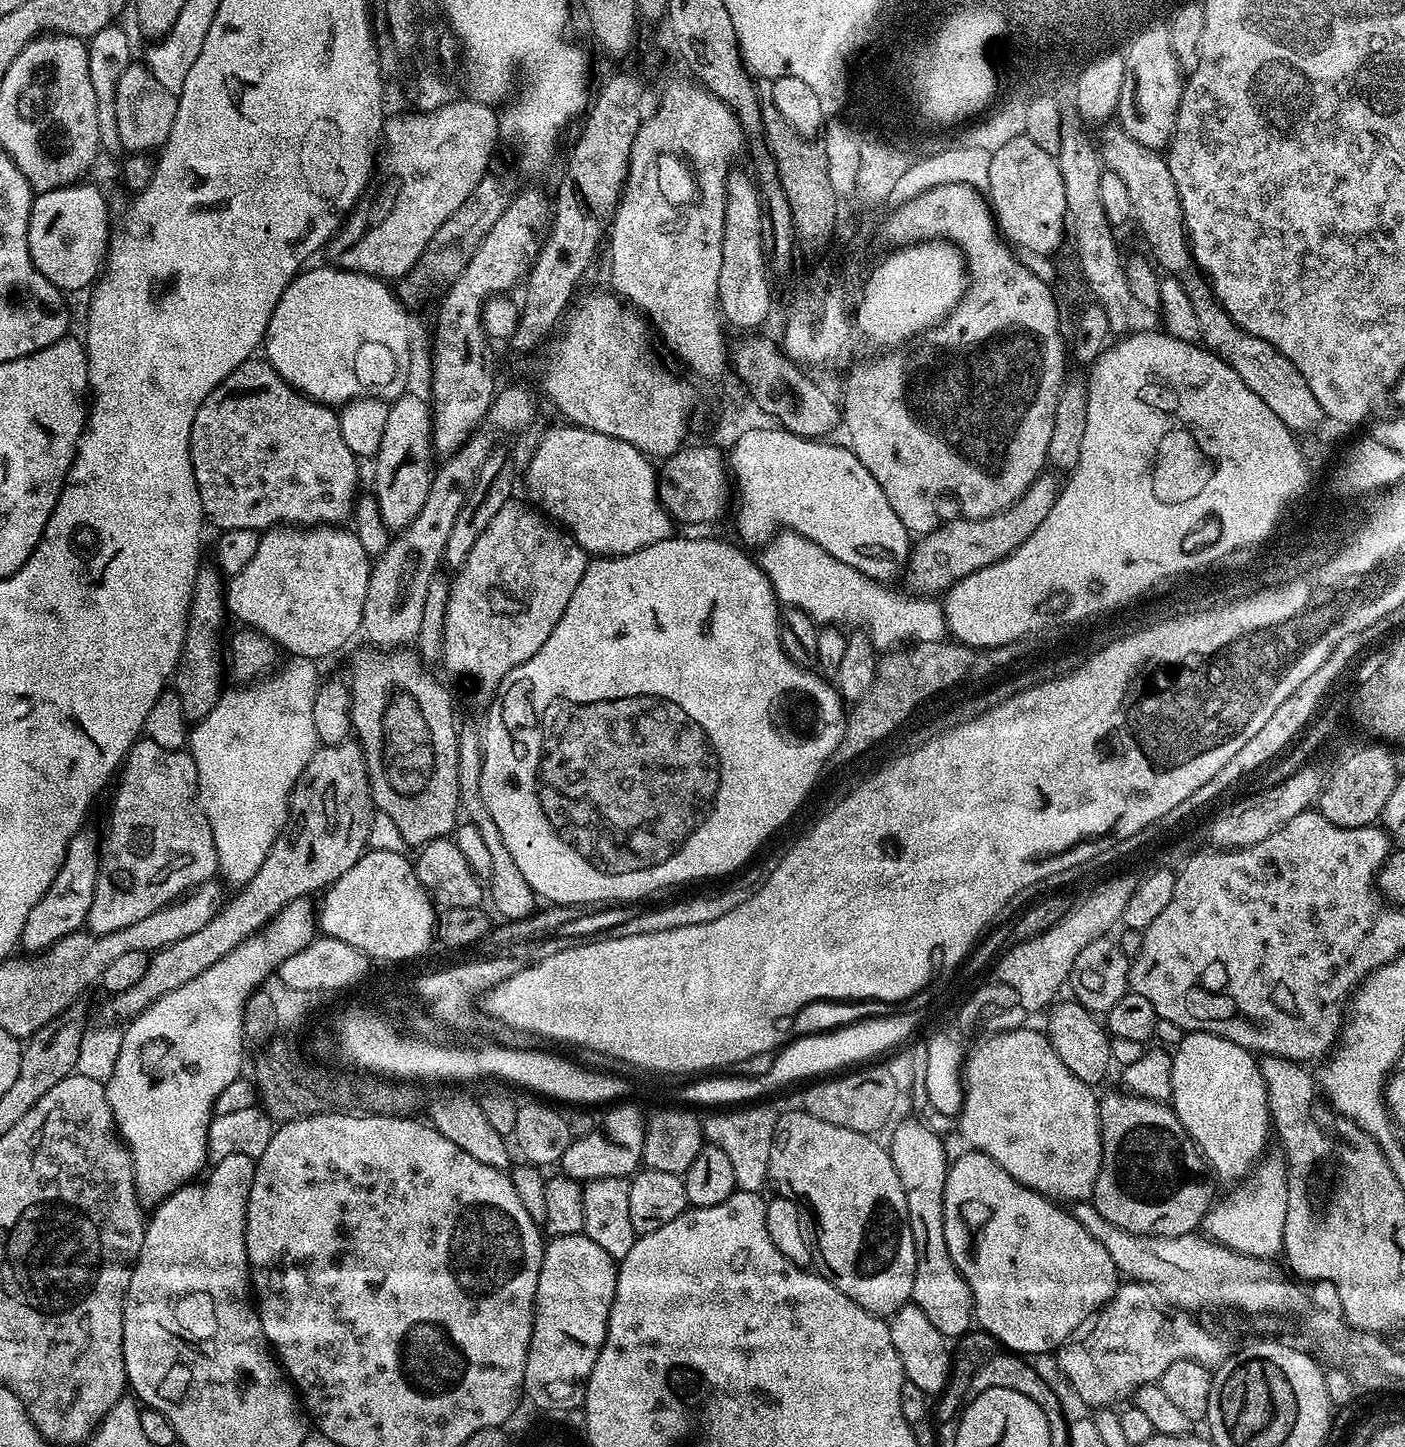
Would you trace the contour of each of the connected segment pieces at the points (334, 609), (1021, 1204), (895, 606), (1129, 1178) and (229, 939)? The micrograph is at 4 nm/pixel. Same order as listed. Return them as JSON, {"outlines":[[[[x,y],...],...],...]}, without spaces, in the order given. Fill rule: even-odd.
{"outlines":[[[[320,526],[312,536],[312,550],[310,554],[280,554],[280,536],[279,531],[270,530],[265,533],[263,540],[258,548],[258,554],[254,554],[254,558],[250,558],[250,562],[246,562],[246,566],[242,566],[242,570],[233,575],[231,582],[226,588],[226,608],[229,613],[237,612],[242,619],[245,620],[249,629],[255,630],[263,634],[267,639],[271,640],[273,645],[282,647],[292,656],[303,656],[304,659],[313,662],[320,662],[323,656],[332,656],[339,650],[343,644],[348,644],[352,640],[355,632],[361,631],[364,623],[364,607],[366,606],[366,594],[369,587],[370,572],[372,560],[368,556],[366,550],[362,546],[358,535],[351,529],[346,530],[340,526]],[[265,558],[269,558],[266,564],[262,564]]],[[[964,1150],[964,1153],[957,1160],[955,1157],[948,1165],[946,1186],[944,1187],[946,1250],[950,1254],[954,1266],[960,1271],[962,1278],[968,1283],[972,1291],[972,1311],[975,1323],[983,1331],[995,1336],[1008,1351],[1023,1354],[1028,1358],[1033,1358],[1032,1356],[1038,1355],[1039,1352],[1048,1352],[1051,1348],[1053,1350],[1059,1349],[1073,1335],[1071,1332],[1084,1319],[1087,1321],[1089,1317],[1099,1312],[1108,1303],[1108,1299],[1116,1293],[1118,1287],[1118,1273],[1114,1266],[1114,1258],[1110,1258],[1110,1254],[1106,1254],[1106,1246],[1102,1246],[1102,1242],[1098,1242],[1098,1238],[1086,1234],[1086,1228],[1072,1216],[1071,1211],[1064,1209],[1063,1212],[1060,1208],[1063,1207],[1059,1203],[1053,1202],[1041,1192],[1024,1188],[1017,1180],[1010,1178],[1010,1174],[1006,1174],[1006,1170],[1002,1170],[1002,1166],[998,1166],[998,1162],[994,1162],[994,1158],[981,1152]]],[[[777,531],[759,549],[758,563],[781,605],[802,610],[820,626],[849,624],[852,630],[863,630],[873,649],[892,650],[897,646],[945,639],[944,610],[935,599],[917,598],[912,594],[895,596],[888,589],[891,587],[869,580],[858,570],[846,566],[846,562],[838,562],[838,558],[826,554],[822,546],[810,542],[802,534]]],[[[1123,1090],[1112,1092],[1108,1097],[1099,1101],[1100,1105],[1100,1137],[1102,1138],[1102,1166],[1098,1170],[1098,1178],[1094,1182],[1094,1190],[1090,1203],[1114,1226],[1131,1234],[1131,1236],[1165,1236],[1174,1238],[1175,1236],[1187,1236],[1195,1233],[1201,1227],[1205,1214],[1211,1209],[1214,1203],[1212,1197],[1212,1184],[1209,1173],[1206,1171],[1204,1157],[1201,1156],[1196,1143],[1188,1137],[1187,1130],[1182,1126],[1182,1122],[1176,1113],[1172,1111],[1167,1103],[1158,1100],[1147,1100],[1141,1096],[1131,1095]]],[[[349,738],[343,744],[329,744],[317,747],[316,752],[310,758],[306,770],[298,778],[295,788],[292,790],[290,801],[290,819],[280,837],[276,842],[266,862],[258,870],[258,874],[249,884],[243,885],[241,892],[234,900],[227,901],[226,907],[217,912],[212,920],[198,930],[198,934],[190,934],[178,942],[174,942],[168,948],[161,948],[149,959],[146,974],[142,976],[142,982],[130,990],[119,993],[112,1004],[112,1008],[120,1016],[131,1018],[140,1015],[145,1008],[149,1008],[158,998],[164,994],[170,994],[172,990],[178,990],[180,986],[186,986],[198,974],[218,958],[230,954],[244,940],[249,940],[269,924],[274,917],[290,903],[307,897],[308,892],[327,889],[333,881],[342,878],[352,867],[360,861],[368,848],[368,835],[370,834],[370,822],[374,817],[374,805],[372,803],[372,792],[368,789],[368,771],[364,761],[364,752],[355,739]]]]}

